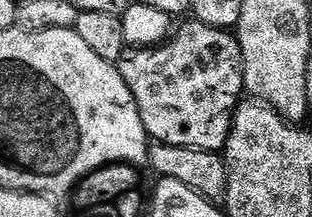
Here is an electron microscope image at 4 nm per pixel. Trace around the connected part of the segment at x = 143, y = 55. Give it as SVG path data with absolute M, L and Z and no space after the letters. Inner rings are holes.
M189 19L176 33L177 30L171 39L160 45L130 52L127 59L120 62L121 74L139 107L143 127L154 142L162 141L157 143L173 149L202 149L204 153L221 153L233 126L233 116L246 92L241 48L232 32L216 29L196 19Z

